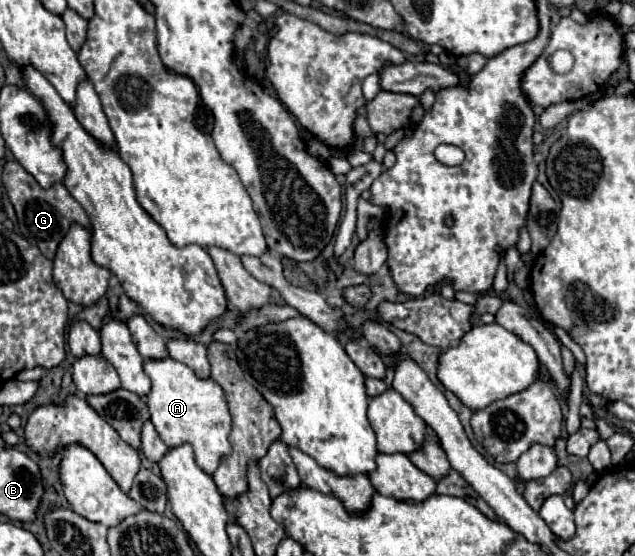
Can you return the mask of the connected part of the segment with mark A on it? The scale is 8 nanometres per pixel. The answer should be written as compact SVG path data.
M172 357L144 361L144 371L152 381L150 393L146 395L146 405L158 435L168 447L192 443L196 463L208 475L212 475L220 463L220 457L228 455L232 449L228 441L230 413L222 387L212 377L198 377L188 365Z

